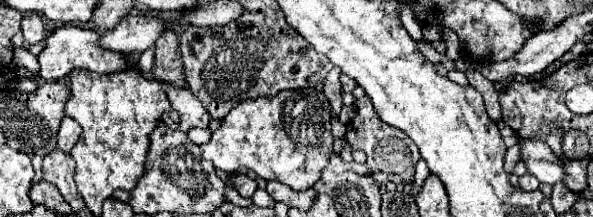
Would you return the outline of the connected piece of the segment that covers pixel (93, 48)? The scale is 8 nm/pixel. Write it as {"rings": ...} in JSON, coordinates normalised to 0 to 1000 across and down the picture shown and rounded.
{"rings":[[[121,111],[94,129],[88,157],[81,157],[78,221],[64,258],[64,276],[67,276],[64,350],[71,369],[101,369],[128,313],[138,313],[148,332],[165,332],[165,341],[185,341],[185,332],[209,332],[229,295],[226,249],[216,258],[206,240],[179,230],[165,203],[165,147],[148,138],[148,129],[135,129],[135,120],[121,120]]]}

